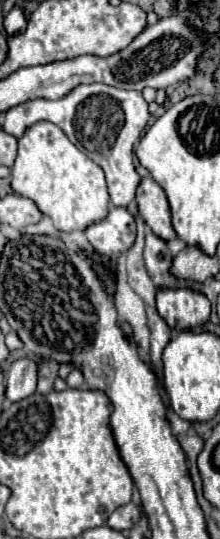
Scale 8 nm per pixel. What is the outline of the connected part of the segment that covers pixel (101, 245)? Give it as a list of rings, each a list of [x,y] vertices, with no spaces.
[[[111,206],[107,218],[91,224],[85,236],[101,256],[115,262],[135,244],[135,218],[125,208]]]

